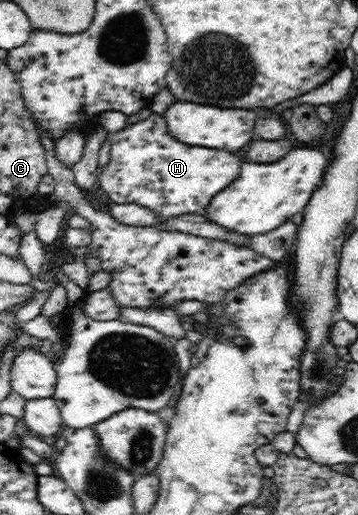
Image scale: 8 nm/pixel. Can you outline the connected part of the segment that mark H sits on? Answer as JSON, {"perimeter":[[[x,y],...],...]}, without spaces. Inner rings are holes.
{"perimeter":[[[152,112],[147,119],[128,124],[121,131],[108,132],[111,141],[110,157],[107,165],[101,167],[97,175],[99,187],[114,204],[137,204],[151,208],[161,220],[161,228],[166,228],[171,218],[185,215],[206,215],[210,201],[223,191],[240,174],[243,159],[223,149],[209,149],[203,146],[187,145],[170,134],[163,115]]]}

